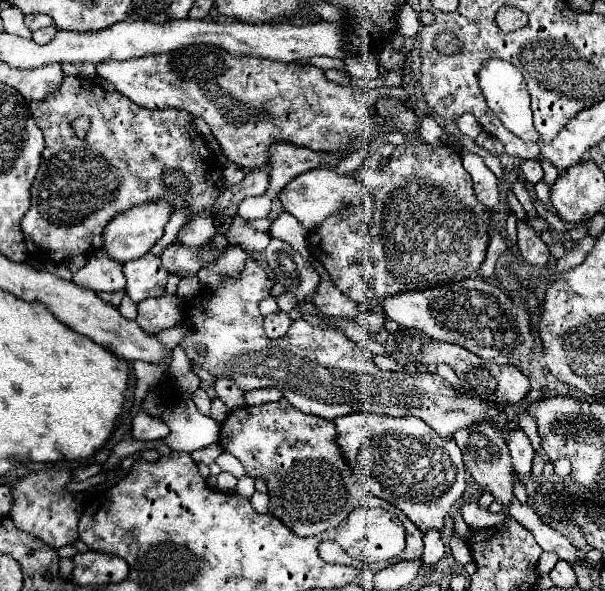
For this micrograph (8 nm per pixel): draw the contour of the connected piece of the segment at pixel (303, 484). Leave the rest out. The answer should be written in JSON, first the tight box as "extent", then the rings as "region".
{"extent":[221,397,367,537],"region":[[[285,397],[277,403],[263,403],[255,407],[241,407],[229,413],[227,421],[221,425],[221,447],[235,455],[249,477],[261,477],[267,481],[271,505],[269,513],[287,525],[295,535],[309,537],[321,531],[337,527],[351,511],[367,505],[367,491],[359,485],[351,473],[351,479],[343,479],[343,469],[339,469],[339,445],[337,445],[335,423],[317,415],[307,415],[295,409]]]}

